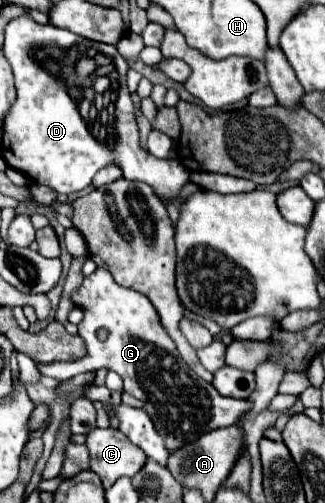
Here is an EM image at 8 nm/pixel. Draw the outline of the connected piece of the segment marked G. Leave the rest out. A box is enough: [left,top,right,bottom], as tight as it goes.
[36,267,248,453]

